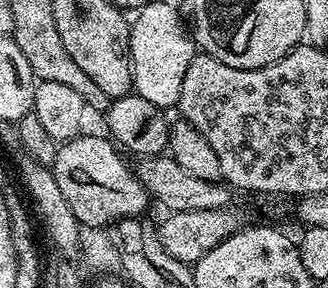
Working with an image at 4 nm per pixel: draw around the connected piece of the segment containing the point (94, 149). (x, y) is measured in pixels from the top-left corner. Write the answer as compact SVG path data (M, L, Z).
M82 133L76 139L64 140L51 165L55 181L82 228L104 228L122 219L144 216L145 206L151 203L136 170L125 164L126 156L101 135Z

